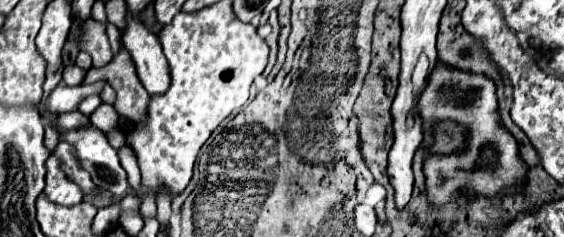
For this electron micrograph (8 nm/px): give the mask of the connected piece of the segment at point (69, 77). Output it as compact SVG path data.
M66 66L64 68L64 76L62 76L62 80L64 80L64 84L68 84L68 86L78 86L80 82L82 82L82 78L84 78L84 70L82 68L78 68L78 66Z

